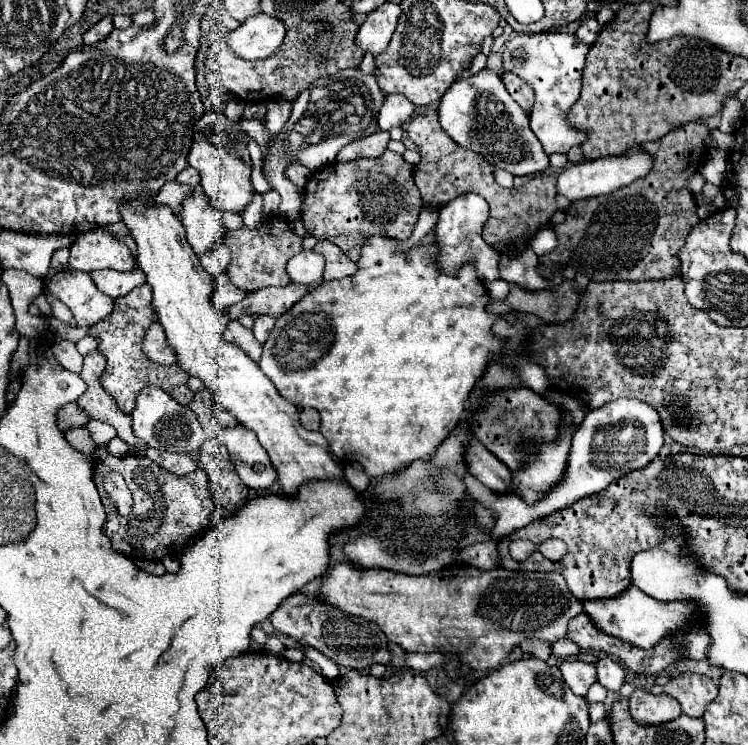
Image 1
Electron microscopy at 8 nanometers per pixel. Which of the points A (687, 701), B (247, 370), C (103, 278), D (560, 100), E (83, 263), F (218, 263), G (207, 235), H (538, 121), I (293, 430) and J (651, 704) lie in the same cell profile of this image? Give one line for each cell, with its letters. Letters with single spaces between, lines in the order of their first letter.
A
B I
C
D H
E
F
G
J

